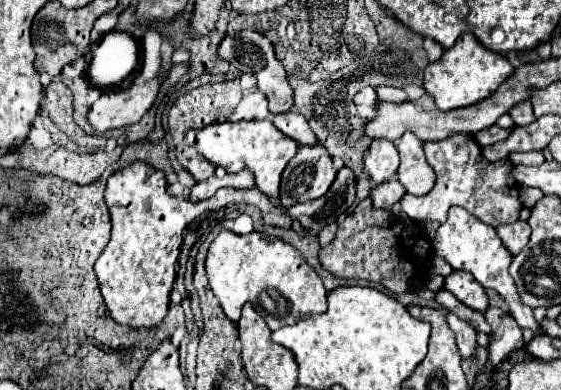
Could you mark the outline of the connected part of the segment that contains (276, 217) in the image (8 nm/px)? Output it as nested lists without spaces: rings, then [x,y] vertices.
[[[133,162],[125,170],[115,172],[107,180],[105,202],[111,212],[111,240],[103,254],[95,262],[95,274],[111,318],[117,324],[129,328],[155,328],[167,314],[169,294],[175,280],[175,262],[183,232],[203,212],[219,210],[229,204],[253,204],[261,210],[265,224],[291,230],[291,220],[285,218],[285,210],[277,208],[257,188],[237,190],[221,188],[209,200],[193,204],[191,200],[173,198],[167,194],[167,182],[163,172],[151,168],[145,162]]]

